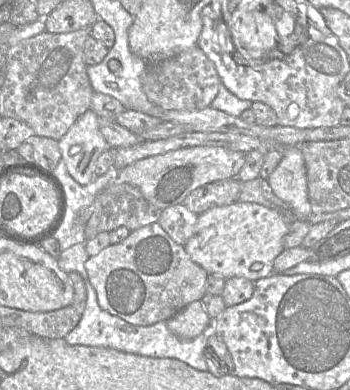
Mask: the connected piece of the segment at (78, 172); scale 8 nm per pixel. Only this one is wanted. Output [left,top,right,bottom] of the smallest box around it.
[59,110,109,185]

